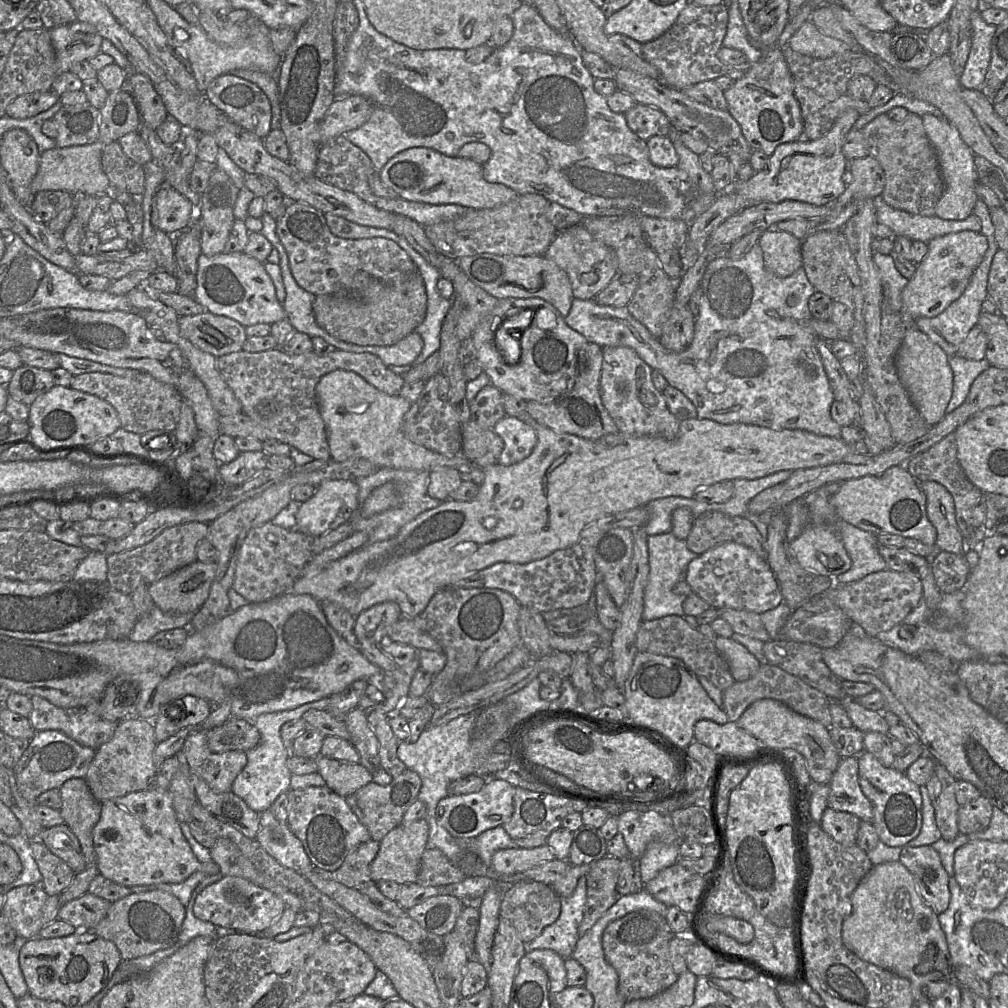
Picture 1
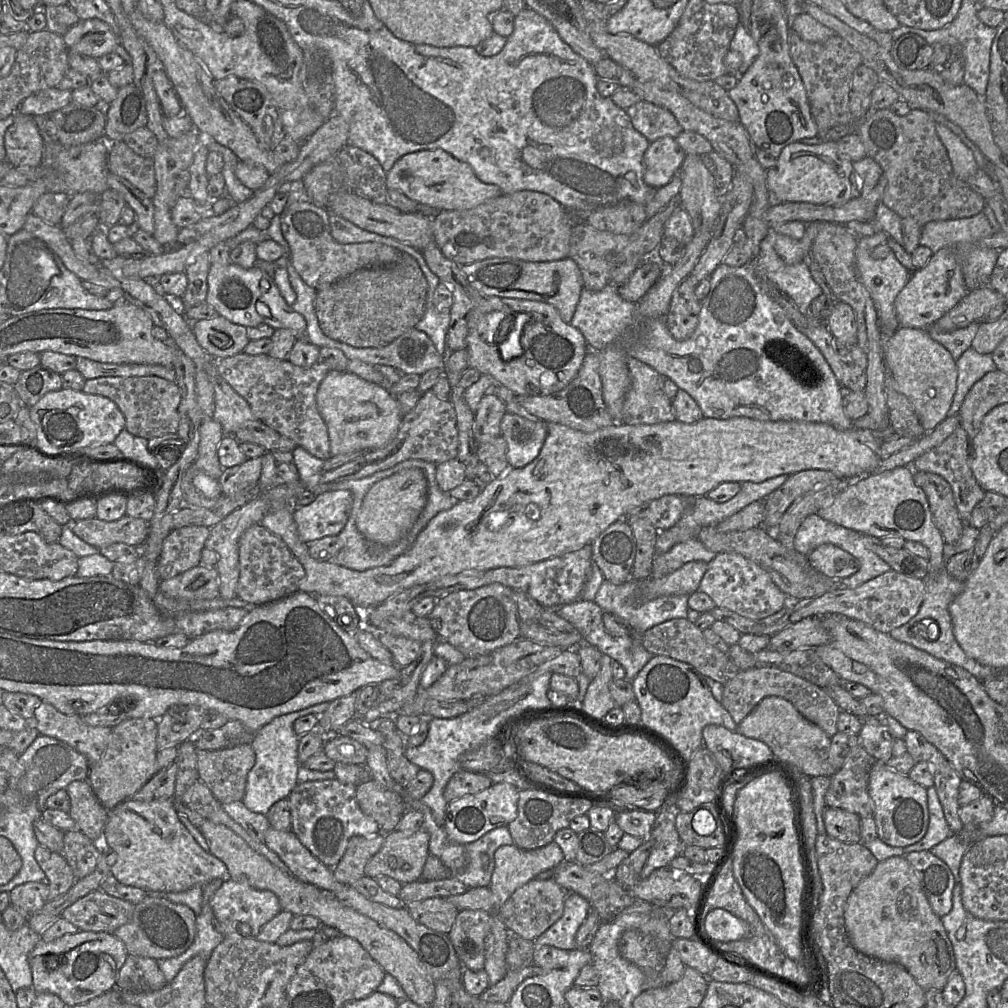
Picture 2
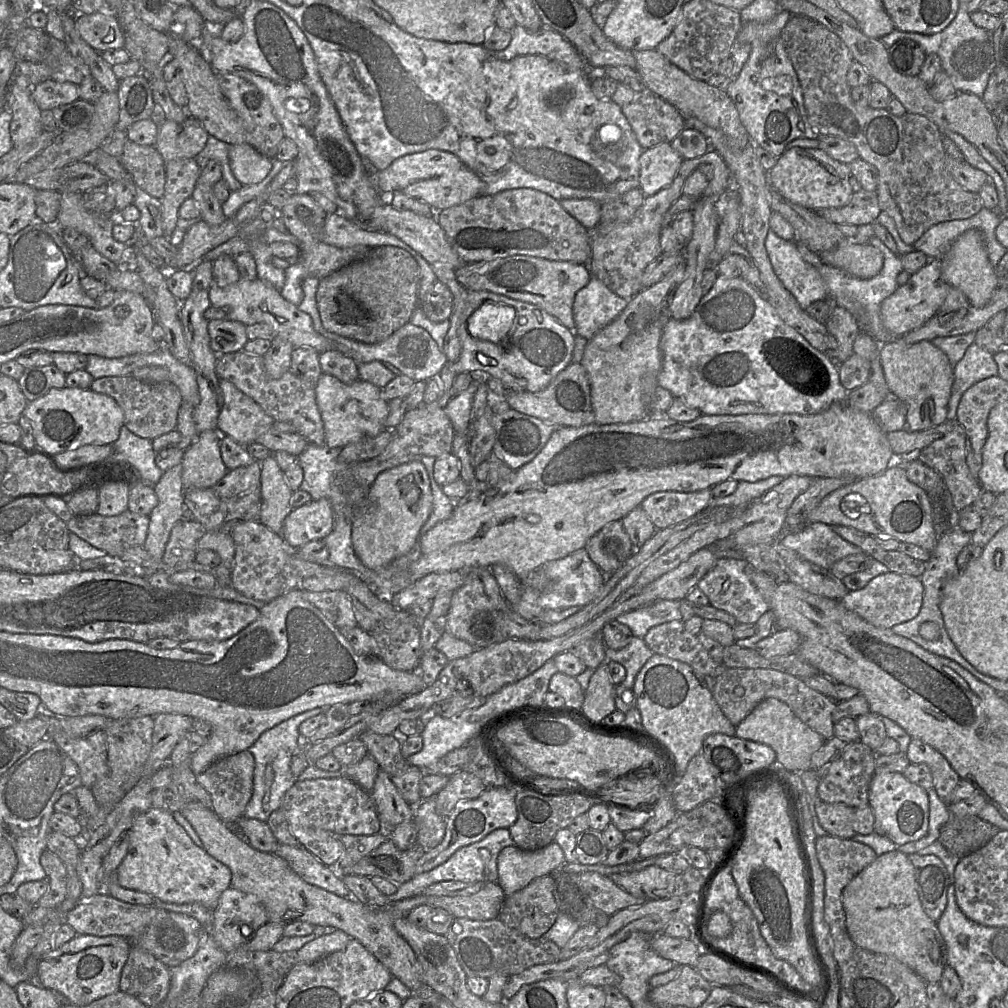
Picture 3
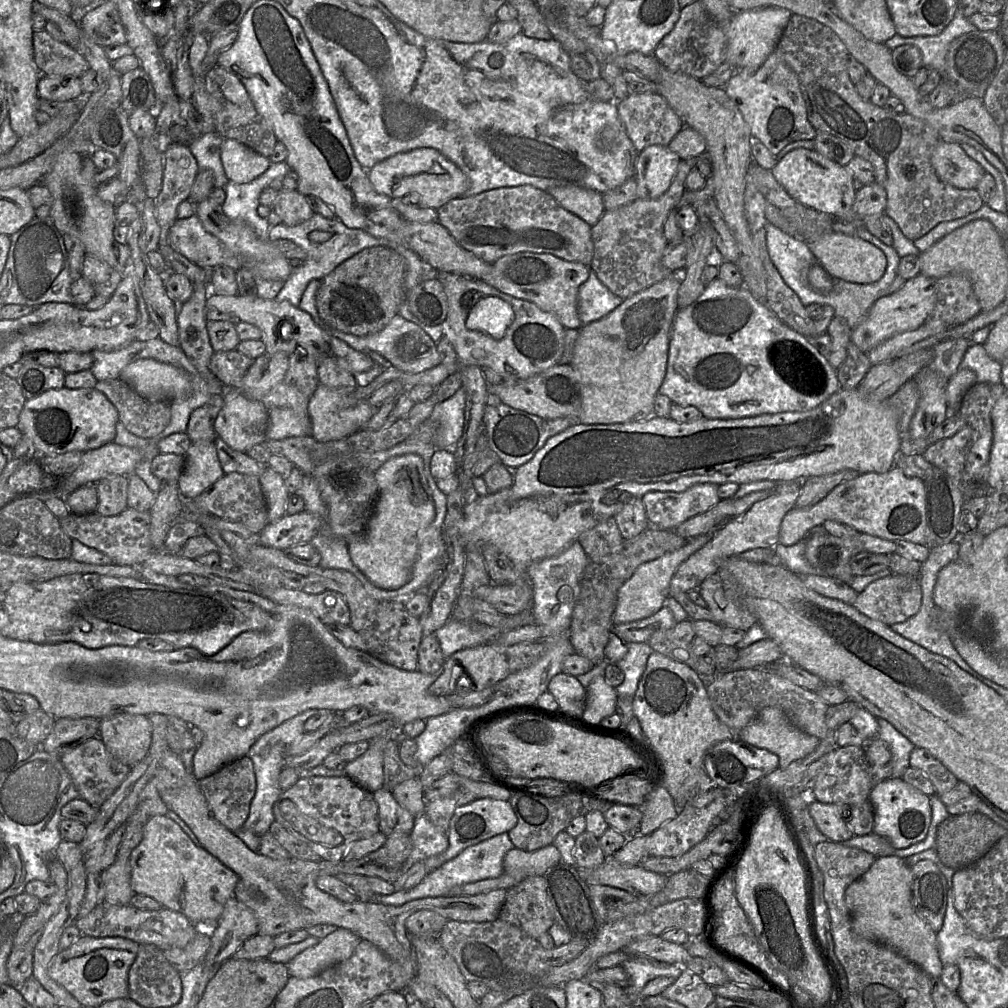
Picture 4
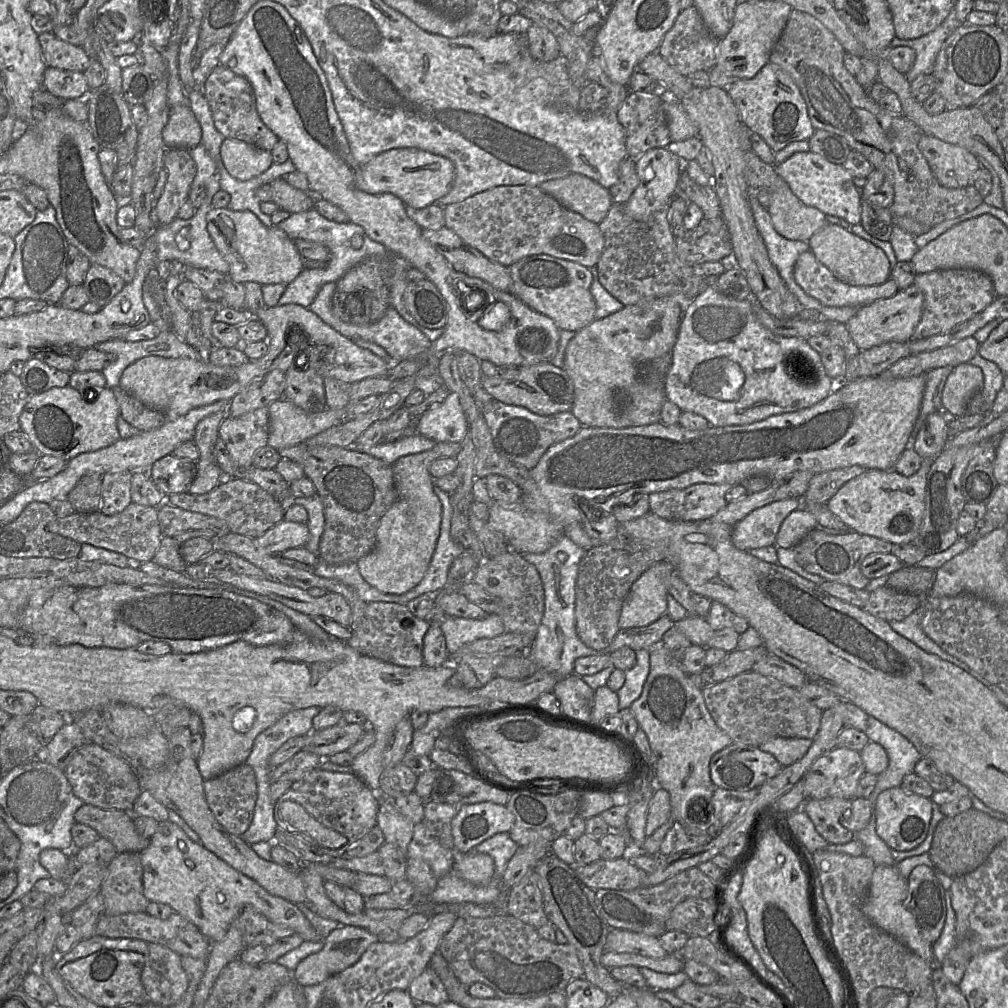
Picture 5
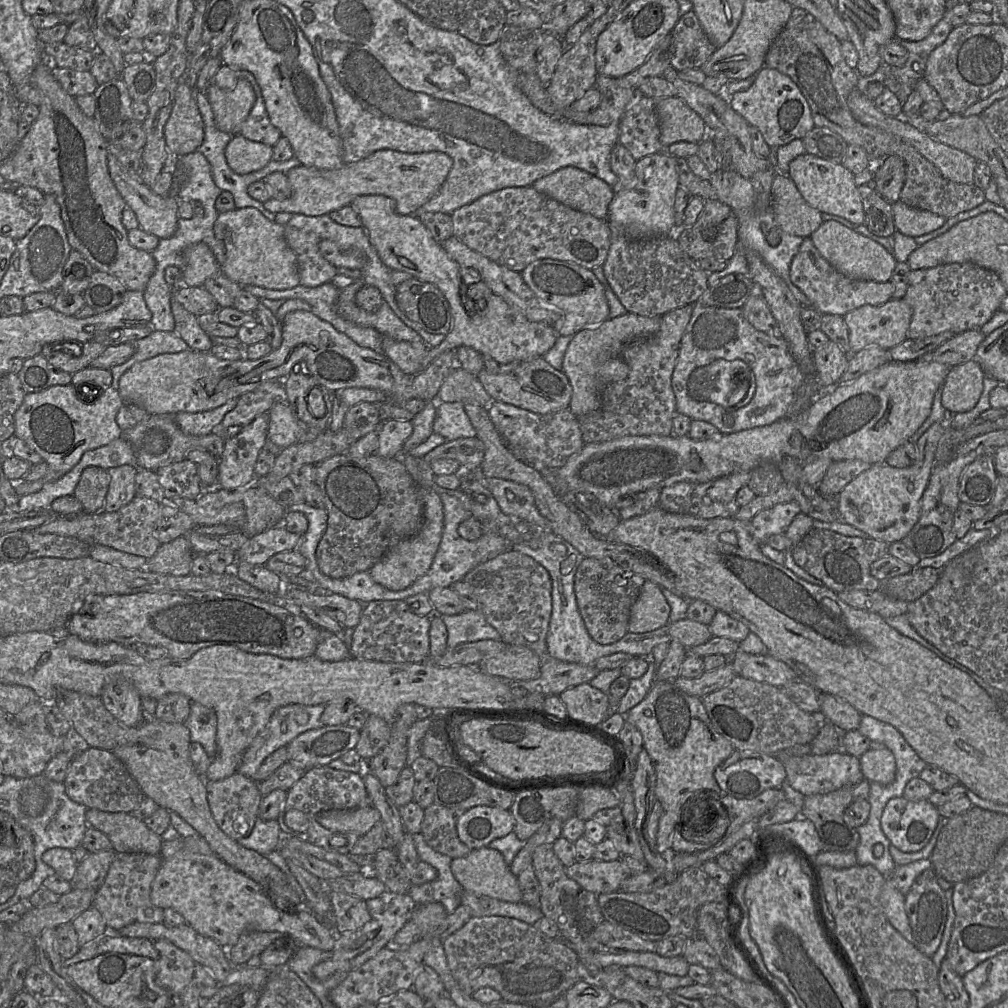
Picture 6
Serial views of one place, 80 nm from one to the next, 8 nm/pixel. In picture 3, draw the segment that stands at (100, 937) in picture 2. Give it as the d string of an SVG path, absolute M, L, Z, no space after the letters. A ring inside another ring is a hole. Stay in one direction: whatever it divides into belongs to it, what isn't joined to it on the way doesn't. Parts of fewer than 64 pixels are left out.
M77 934L61 947L47 952L37 965L39 985L62 995L68 1004L85 1006L119 990L121 971L125 965L131 942L121 936L93 936Z

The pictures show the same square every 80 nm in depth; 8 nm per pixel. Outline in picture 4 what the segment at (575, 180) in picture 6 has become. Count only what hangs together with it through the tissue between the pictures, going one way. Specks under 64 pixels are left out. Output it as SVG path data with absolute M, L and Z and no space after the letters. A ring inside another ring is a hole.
M557 186L546 191L568 212L578 216L591 227L605 212L603 194L578 186Z

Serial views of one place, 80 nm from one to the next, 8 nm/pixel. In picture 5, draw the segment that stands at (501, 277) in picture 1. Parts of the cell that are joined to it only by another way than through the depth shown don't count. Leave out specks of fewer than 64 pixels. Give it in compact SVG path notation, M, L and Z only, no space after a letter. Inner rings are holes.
M546 254L524 257L508 267L513 295L531 309L551 318L562 330L577 332L595 319L596 304L590 292L593 281L589 268Z

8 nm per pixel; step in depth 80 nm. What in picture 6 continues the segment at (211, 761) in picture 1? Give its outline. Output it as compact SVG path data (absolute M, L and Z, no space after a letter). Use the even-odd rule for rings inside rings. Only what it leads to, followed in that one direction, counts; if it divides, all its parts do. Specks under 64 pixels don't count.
M239 772L221 780L206 781L207 800L212 815L222 831L234 840L247 837L259 817L262 795L258 783Z

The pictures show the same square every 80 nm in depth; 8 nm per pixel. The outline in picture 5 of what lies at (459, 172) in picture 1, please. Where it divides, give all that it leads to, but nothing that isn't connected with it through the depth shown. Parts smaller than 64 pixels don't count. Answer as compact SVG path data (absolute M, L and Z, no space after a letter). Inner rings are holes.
M398 148L382 152L367 164L361 165L355 176L355 185L358 189L369 194L391 193L400 198L405 206L422 209L438 203L449 192L454 173L455 166L446 157L417 148Z

